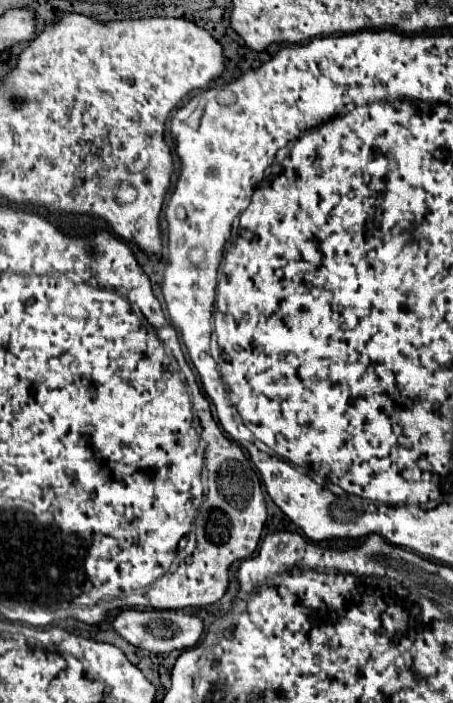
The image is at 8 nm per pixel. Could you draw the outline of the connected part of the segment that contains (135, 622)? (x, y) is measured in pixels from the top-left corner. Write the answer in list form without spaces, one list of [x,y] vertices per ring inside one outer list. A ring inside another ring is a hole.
[[[125,609],[121,611],[111,627],[131,645],[151,651],[151,653],[169,653],[173,649],[189,649],[193,647],[201,633],[203,633],[203,621],[195,615],[185,615],[181,611],[139,611],[139,609]]]

